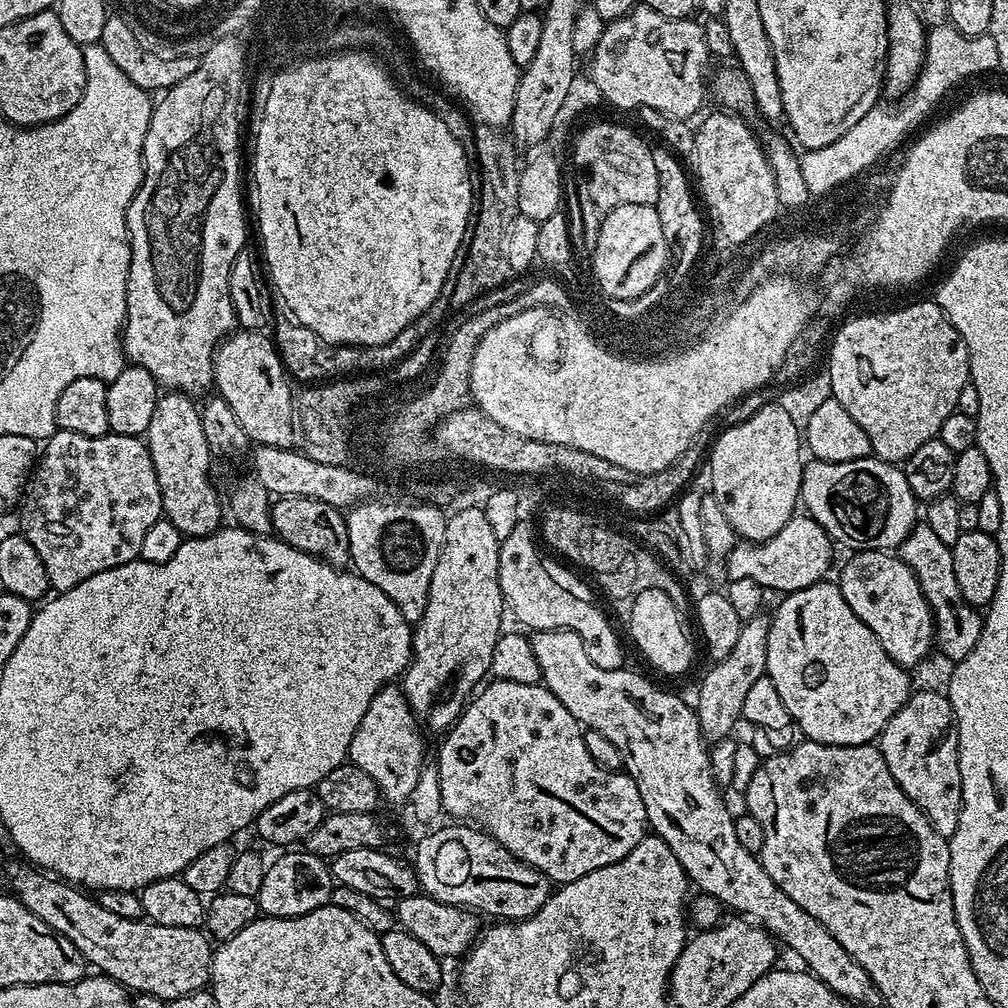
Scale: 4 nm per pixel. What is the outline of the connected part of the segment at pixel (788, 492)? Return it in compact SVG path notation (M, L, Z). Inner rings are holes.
M779 402L764 404L741 424L726 429L712 448L710 494L741 541L773 538L797 511L805 461L800 460L802 432L795 418Z

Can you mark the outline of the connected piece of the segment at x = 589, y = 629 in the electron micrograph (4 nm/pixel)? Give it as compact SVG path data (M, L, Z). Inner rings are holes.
M522 518L510 538L500 541L498 582L507 611L511 615L513 612L517 622L525 624L520 626L528 630L545 632L565 628L578 634L586 646L586 654L590 654L590 662L602 666L602 670L625 667L624 648L603 610L592 601L591 590L575 576L577 573L571 567L551 555L543 556L532 541L532 532L534 536L533 525L531 528L528 520Z

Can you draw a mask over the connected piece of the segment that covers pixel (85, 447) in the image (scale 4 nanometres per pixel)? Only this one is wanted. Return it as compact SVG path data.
M53 431L52 435L47 437L45 446L39 453L35 469L28 481L27 489L22 497L22 503L19 505L20 528L19 531L28 539L30 546L38 550L38 558L42 558L42 566L46 566L48 583L56 592L65 592L78 582L86 582L86 578L94 578L94 574L102 574L102 570L110 570L114 566L122 566L126 562L137 559L142 550L142 541L154 526L164 516L164 507L162 506L162 494L158 486L158 478L154 470L152 456L148 452L148 445L139 436L118 436L109 434L106 436L87 436L86 434L74 434L73 432Z

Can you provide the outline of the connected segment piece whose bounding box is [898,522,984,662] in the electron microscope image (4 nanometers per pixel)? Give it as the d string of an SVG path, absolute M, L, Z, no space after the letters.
M918 522L910 530L908 537L900 543L898 555L918 580L918 586L922 586L922 594L932 611L935 651L940 651L949 662L966 658L966 654L974 650L982 634L984 618L981 609L970 607L966 598L962 598L962 590L958 590L958 578L954 578L950 545L941 542L934 535L934 530L930 530L927 522Z

